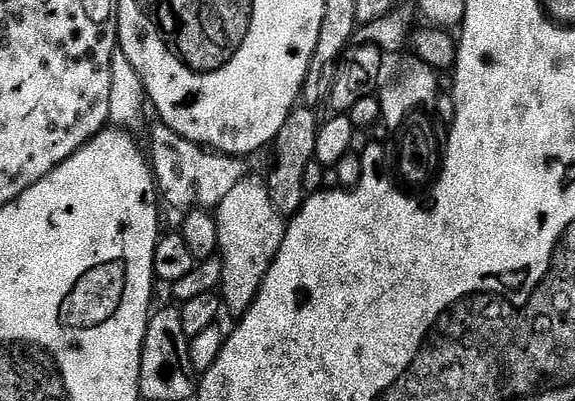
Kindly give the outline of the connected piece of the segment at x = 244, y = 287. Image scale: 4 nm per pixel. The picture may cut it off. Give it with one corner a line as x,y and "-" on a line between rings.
251,174
245,175
235,184
215,209
214,215
219,251
222,253
222,293
230,307
244,312
255,300
274,258
279,254
287,223
285,217
273,208
267,181
262,176
260,178

